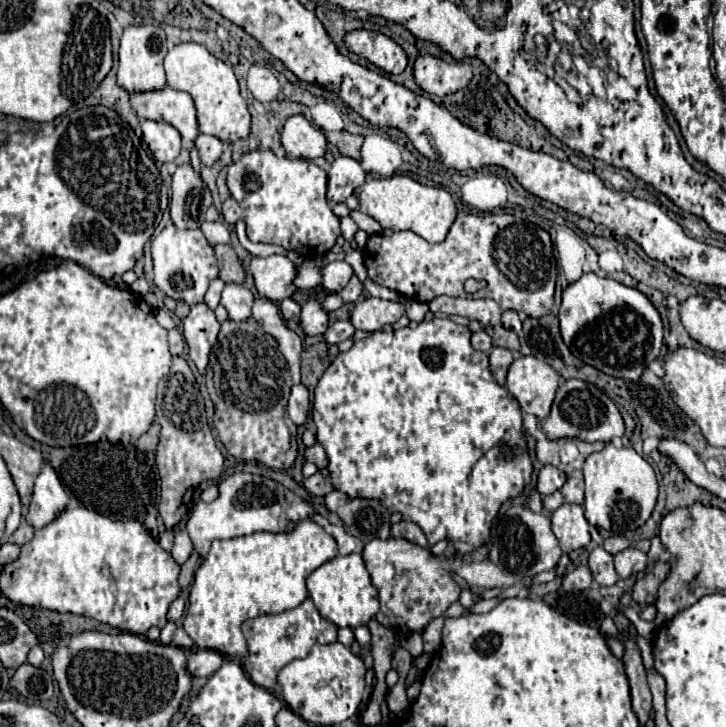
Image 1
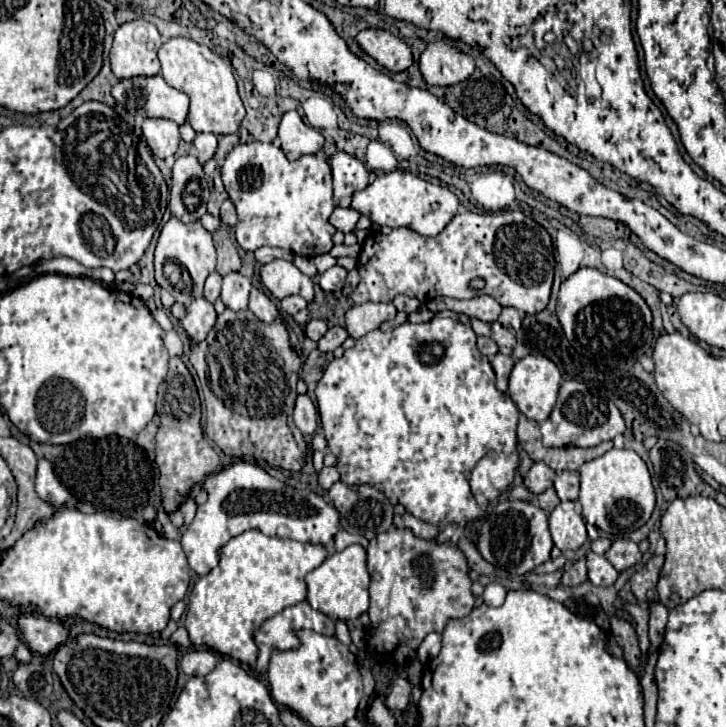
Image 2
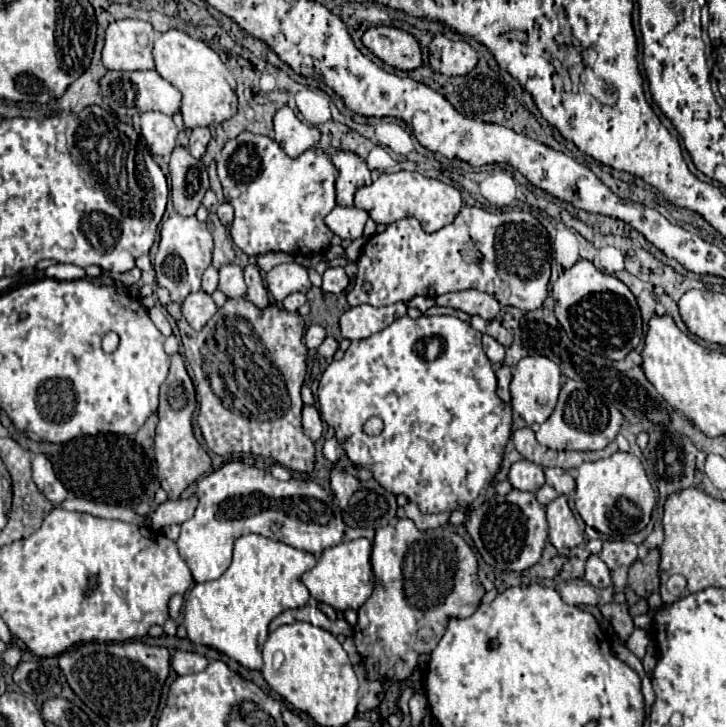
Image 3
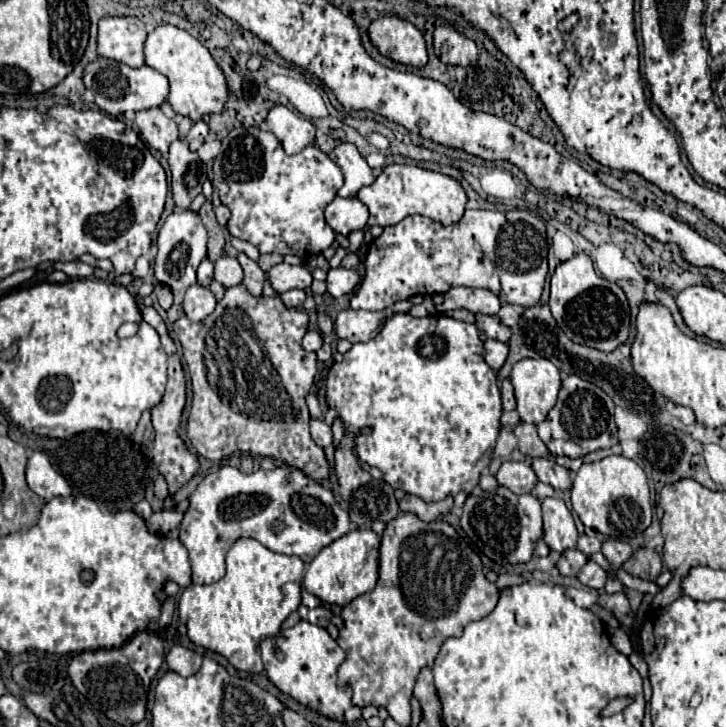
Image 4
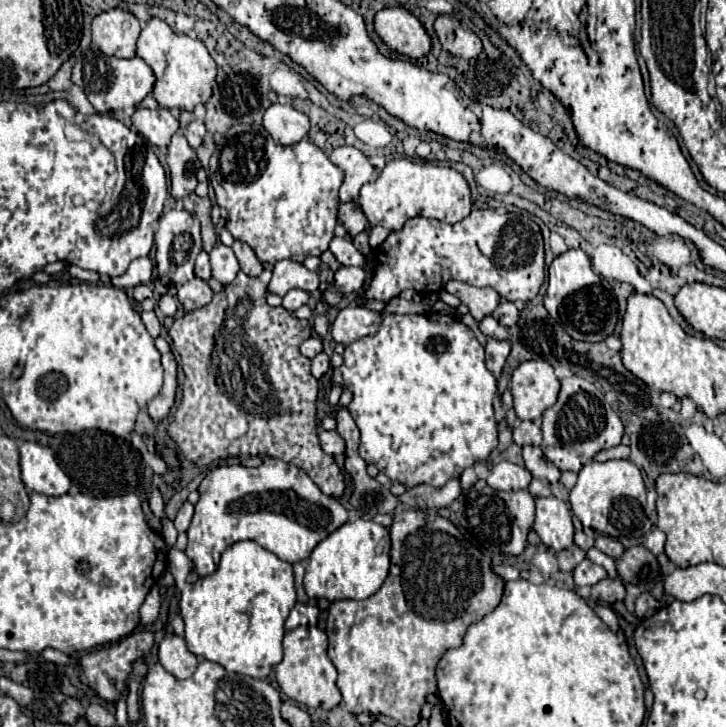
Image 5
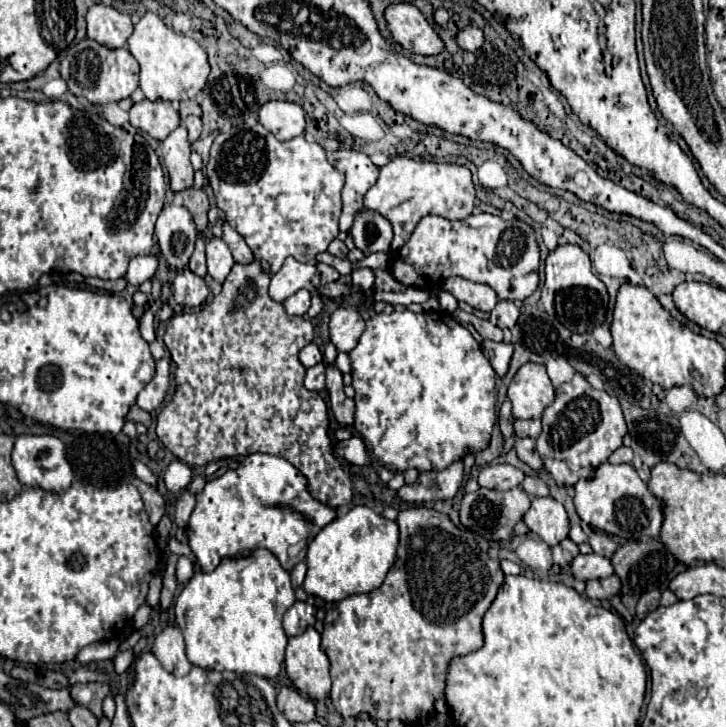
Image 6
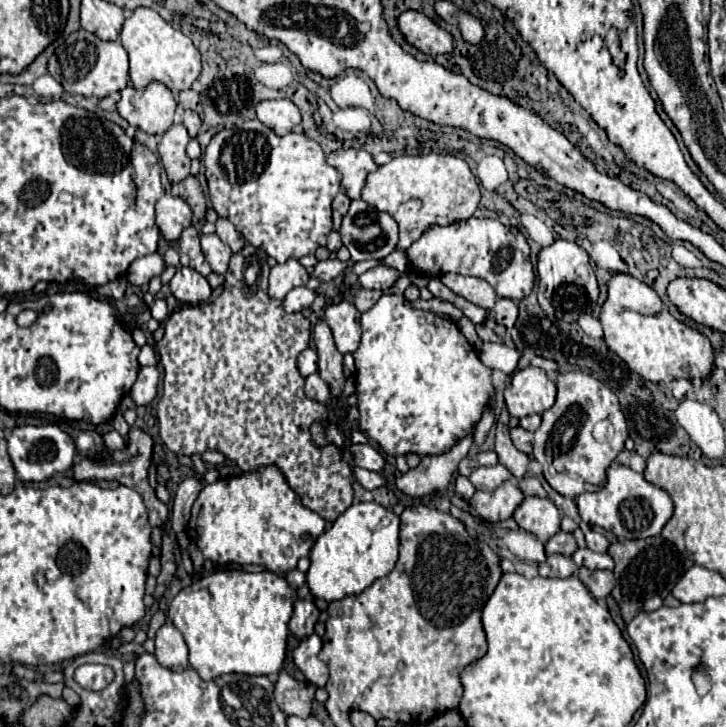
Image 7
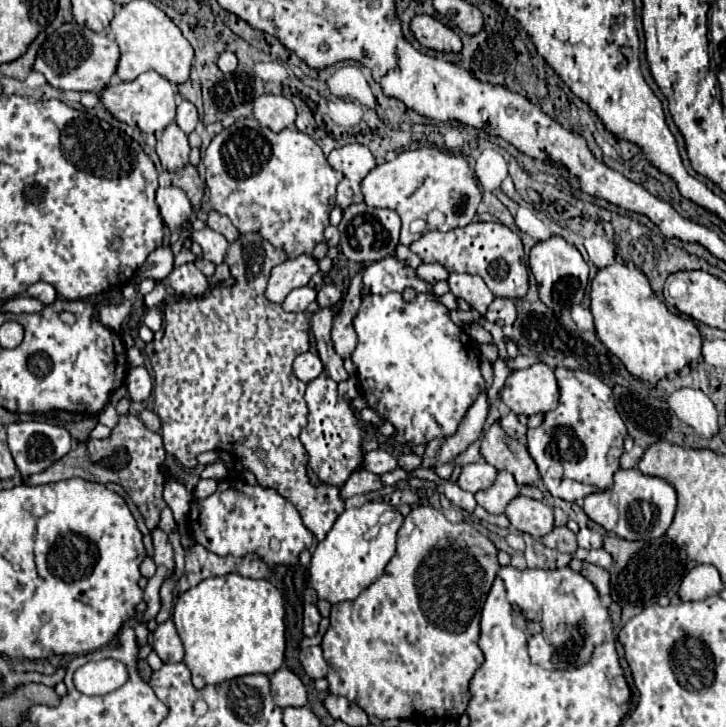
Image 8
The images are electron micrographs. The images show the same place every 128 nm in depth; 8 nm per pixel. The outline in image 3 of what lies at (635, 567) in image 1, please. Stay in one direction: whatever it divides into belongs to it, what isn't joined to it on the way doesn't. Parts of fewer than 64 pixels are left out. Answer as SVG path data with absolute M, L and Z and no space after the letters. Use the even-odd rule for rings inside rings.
M626 540L618 542L604 542L600 558L608 564L608 568L616 570L618 566L630 566L638 558L638 546Z

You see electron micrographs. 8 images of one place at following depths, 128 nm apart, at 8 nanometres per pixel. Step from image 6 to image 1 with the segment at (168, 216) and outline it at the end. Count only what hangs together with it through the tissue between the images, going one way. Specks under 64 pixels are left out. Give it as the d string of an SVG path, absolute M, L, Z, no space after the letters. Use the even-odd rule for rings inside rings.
M172 222L152 240L152 262L154 262L154 284L170 298L182 300L190 306L204 300L208 284L218 278L218 264L214 250L204 238L202 230L178 230Z

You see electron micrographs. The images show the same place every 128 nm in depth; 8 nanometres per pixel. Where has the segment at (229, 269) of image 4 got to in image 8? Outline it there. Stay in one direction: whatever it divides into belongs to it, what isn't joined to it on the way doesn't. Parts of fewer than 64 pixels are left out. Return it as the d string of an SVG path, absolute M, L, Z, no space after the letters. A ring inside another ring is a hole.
M204 228L198 232L192 232L192 240L202 246L202 258L214 262L216 266L224 262L226 250L228 250L228 240L222 234L218 234L210 228Z

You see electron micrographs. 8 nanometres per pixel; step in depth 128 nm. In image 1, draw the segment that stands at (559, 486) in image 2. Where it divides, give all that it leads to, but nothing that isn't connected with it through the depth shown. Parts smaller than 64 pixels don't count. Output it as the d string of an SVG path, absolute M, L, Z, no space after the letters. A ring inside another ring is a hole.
M574 470L568 476L568 482L564 484L564 488L560 490L564 500L570 504L582 504L584 502L584 478L580 470Z

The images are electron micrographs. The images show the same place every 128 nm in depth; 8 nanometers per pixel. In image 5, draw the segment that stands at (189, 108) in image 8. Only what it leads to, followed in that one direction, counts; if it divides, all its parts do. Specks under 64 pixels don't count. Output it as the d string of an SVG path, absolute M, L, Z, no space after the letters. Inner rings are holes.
M200 122L188 124L188 128L186 128L186 132L184 132L184 136L186 136L186 140L188 140L188 144L190 144L192 148L198 148L198 146L202 144L204 134L206 134L206 128L204 128L204 124L200 124Z

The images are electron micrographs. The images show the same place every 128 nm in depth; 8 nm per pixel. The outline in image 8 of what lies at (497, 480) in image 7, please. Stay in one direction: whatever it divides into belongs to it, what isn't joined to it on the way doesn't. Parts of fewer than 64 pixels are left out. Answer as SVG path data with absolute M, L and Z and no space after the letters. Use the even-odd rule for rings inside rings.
M486 462L466 464L458 478L458 486L468 492L478 492L484 488L490 488L496 476L498 476L498 470L492 464L486 464Z

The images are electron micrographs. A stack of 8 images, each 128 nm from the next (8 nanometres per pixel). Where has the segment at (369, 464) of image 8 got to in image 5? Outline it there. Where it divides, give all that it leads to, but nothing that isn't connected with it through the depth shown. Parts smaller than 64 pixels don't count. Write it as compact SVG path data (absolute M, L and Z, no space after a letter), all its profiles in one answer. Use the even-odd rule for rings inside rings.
M320 430L318 440L322 450L330 456L340 456L344 452L344 440L338 436L336 430Z

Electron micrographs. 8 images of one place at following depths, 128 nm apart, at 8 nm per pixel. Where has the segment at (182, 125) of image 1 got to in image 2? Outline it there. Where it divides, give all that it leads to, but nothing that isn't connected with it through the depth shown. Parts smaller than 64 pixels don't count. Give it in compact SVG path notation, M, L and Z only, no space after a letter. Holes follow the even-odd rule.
M162 76L120 80L112 88L112 96L132 116L140 114L146 118L166 118L178 126L182 126L188 118L188 96L168 86Z

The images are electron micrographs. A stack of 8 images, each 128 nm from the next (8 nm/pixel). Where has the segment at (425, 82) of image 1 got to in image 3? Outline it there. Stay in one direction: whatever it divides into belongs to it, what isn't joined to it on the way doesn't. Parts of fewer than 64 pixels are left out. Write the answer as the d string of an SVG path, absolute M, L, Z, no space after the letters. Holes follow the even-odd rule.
M438 34L430 42L428 62L436 74L466 76L468 72L474 70L478 56L468 42L464 42L464 40L454 42L454 40L448 40L446 36Z

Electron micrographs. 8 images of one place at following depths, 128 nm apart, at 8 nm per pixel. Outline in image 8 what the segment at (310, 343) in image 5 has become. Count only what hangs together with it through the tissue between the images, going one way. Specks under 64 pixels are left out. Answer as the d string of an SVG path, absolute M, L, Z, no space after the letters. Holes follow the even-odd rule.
M304 352L294 360L294 374L302 380L302 382L310 382L314 378L318 378L322 374L322 360L318 358L318 354L312 352Z

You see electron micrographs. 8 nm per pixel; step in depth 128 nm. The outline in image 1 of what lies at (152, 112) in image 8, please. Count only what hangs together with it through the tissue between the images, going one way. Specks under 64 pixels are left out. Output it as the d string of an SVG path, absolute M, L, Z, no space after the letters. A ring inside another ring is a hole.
M144 120L141 128L142 140L148 144L160 175L172 176L174 171L169 167L176 166L176 156L180 154L182 148L180 132L176 132L176 128L166 122L154 120Z

